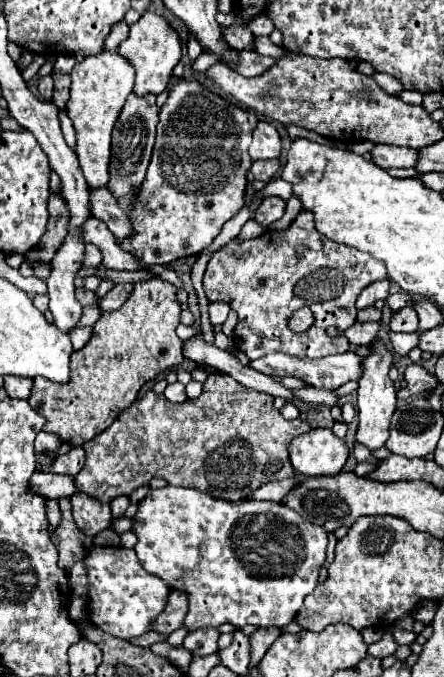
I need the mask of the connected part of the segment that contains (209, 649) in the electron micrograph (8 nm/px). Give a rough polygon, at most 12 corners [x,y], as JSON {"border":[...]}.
{"border":[[218,629],[190,631],[184,647],[198,657],[218,651]]}

